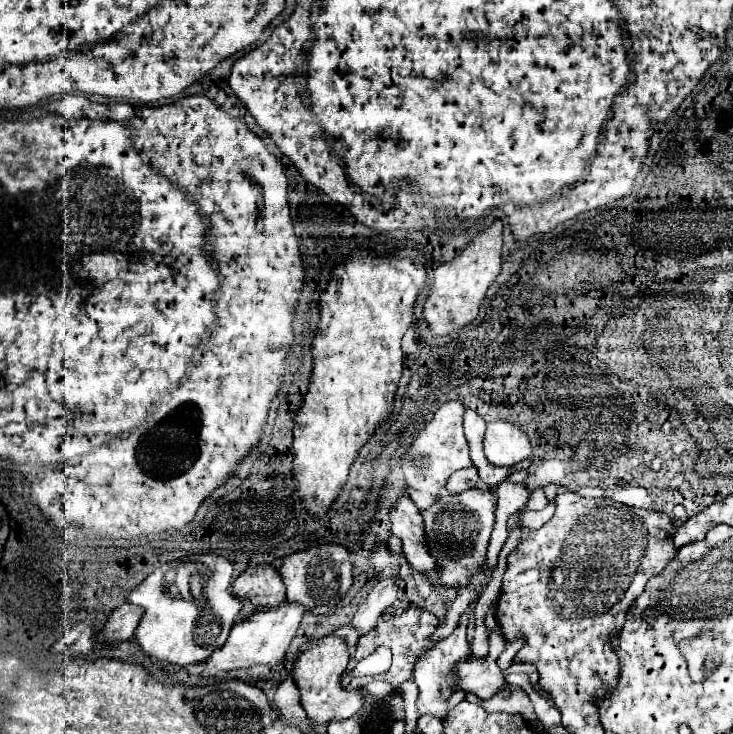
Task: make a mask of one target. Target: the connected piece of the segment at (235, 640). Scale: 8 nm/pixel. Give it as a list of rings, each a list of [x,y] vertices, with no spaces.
[[[282,603],[282,607],[274,607],[274,611],[256,611],[248,619],[236,621],[224,647],[214,651],[214,655],[208,657],[202,675],[206,675],[206,677],[224,675],[232,669],[252,667],[252,665],[268,665],[268,667],[280,665],[284,661],[284,653],[286,653],[292,637],[296,635],[296,629],[302,621],[304,611],[306,609],[298,603]]]

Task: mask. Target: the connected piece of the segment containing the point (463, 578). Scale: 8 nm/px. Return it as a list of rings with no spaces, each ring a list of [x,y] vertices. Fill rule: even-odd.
[[[472,487],[462,493],[448,493],[442,495],[436,503],[428,509],[420,511],[424,517],[424,531],[426,531],[426,545],[430,547],[430,555],[434,555],[434,569],[426,571],[424,575],[438,585],[444,587],[462,587],[468,585],[474,575],[486,573],[486,549],[488,539],[496,523],[496,505],[498,493],[490,487]]]

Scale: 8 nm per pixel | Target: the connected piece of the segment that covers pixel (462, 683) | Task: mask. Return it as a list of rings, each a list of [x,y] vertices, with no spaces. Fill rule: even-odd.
[[[492,631],[488,635],[488,645],[490,645],[490,649],[488,649],[486,657],[468,655],[466,659],[460,659],[456,663],[456,675],[458,675],[458,679],[454,681],[454,689],[456,691],[470,691],[470,693],[476,693],[480,699],[490,699],[502,687],[502,673],[500,673],[500,669],[496,665],[496,659],[498,659],[498,653],[502,653],[506,641],[504,641],[502,635]]]

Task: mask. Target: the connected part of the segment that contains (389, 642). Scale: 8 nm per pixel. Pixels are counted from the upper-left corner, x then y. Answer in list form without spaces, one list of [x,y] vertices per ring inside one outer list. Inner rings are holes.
[[[406,609],[404,613],[400,615],[392,615],[390,621],[378,621],[378,625],[368,631],[368,635],[362,635],[358,639],[358,645],[356,645],[356,653],[354,657],[356,659],[362,659],[366,655],[370,655],[374,651],[374,647],[378,645],[386,645],[392,649],[392,667],[388,669],[386,675],[378,677],[382,681],[388,681],[392,683],[394,687],[398,687],[402,681],[406,679],[412,679],[412,669],[414,669],[414,661],[416,657],[424,651],[424,649],[430,649],[432,647],[432,641],[430,641],[430,635],[434,633],[438,625],[438,619],[426,611],[426,609]]]

